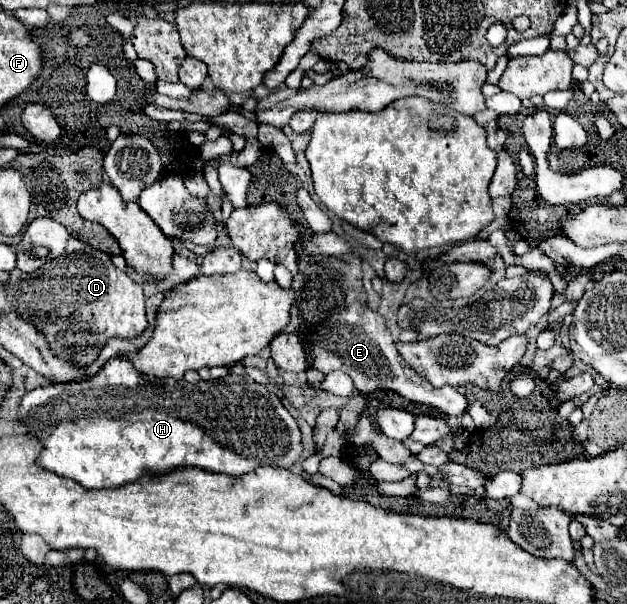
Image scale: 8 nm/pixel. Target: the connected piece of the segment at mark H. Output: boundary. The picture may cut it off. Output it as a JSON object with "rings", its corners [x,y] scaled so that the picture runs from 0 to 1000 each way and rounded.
{"rings":[[[191,586],[175,593],[163,606],[163,613],[156,613],[150,623],[134,626],[134,632],[108,632],[108,636],[89,632],[83,639],[64,639],[64,642],[41,649],[32,662],[32,699],[41,702],[48,722],[54,722],[67,732],[67,745],[57,755],[57,768],[64,768],[64,775],[73,775],[102,791],[115,791],[144,811],[191,808],[198,801],[207,801],[207,798],[217,798],[230,788],[236,788],[236,781],[239,785],[246,785],[246,778],[268,781],[268,778],[287,775],[287,772],[313,772],[313,775],[322,775],[332,781],[351,781],[351,785],[364,785],[364,788],[389,788],[389,785],[402,781],[405,775],[411,775],[415,765],[431,765],[431,772],[443,772],[443,775],[466,775],[466,768],[482,752],[482,719],[478,719],[472,695],[453,675],[450,662],[437,649],[431,649],[424,639],[405,632],[399,623],[357,623],[357,626],[332,629],[332,632],[319,629],[316,636],[303,636],[297,629],[278,629],[278,626],[239,629],[239,626],[230,626],[230,619],[220,619],[220,613],[204,599],[204,593],[195,593]]]}

